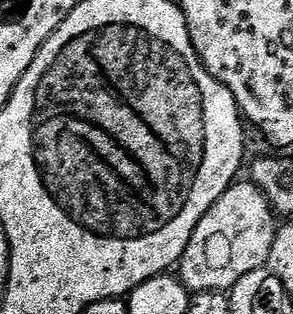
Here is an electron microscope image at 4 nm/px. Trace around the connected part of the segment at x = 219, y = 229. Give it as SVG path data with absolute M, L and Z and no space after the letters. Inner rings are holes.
M250 181L235 182L194 228L194 233L186 245L186 251L183 252L179 264L180 281L191 293L226 292L230 290L243 275L266 266L266 263L270 260L276 232L276 214L260 189Z

